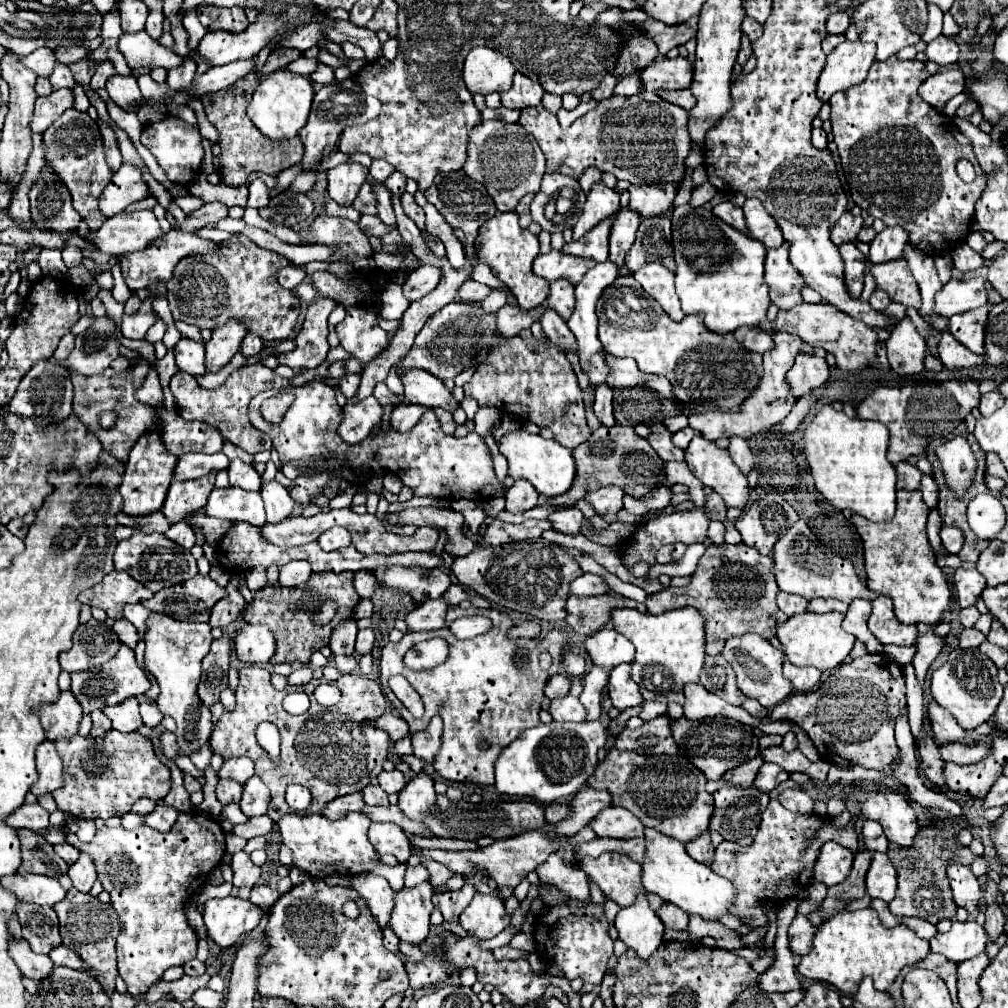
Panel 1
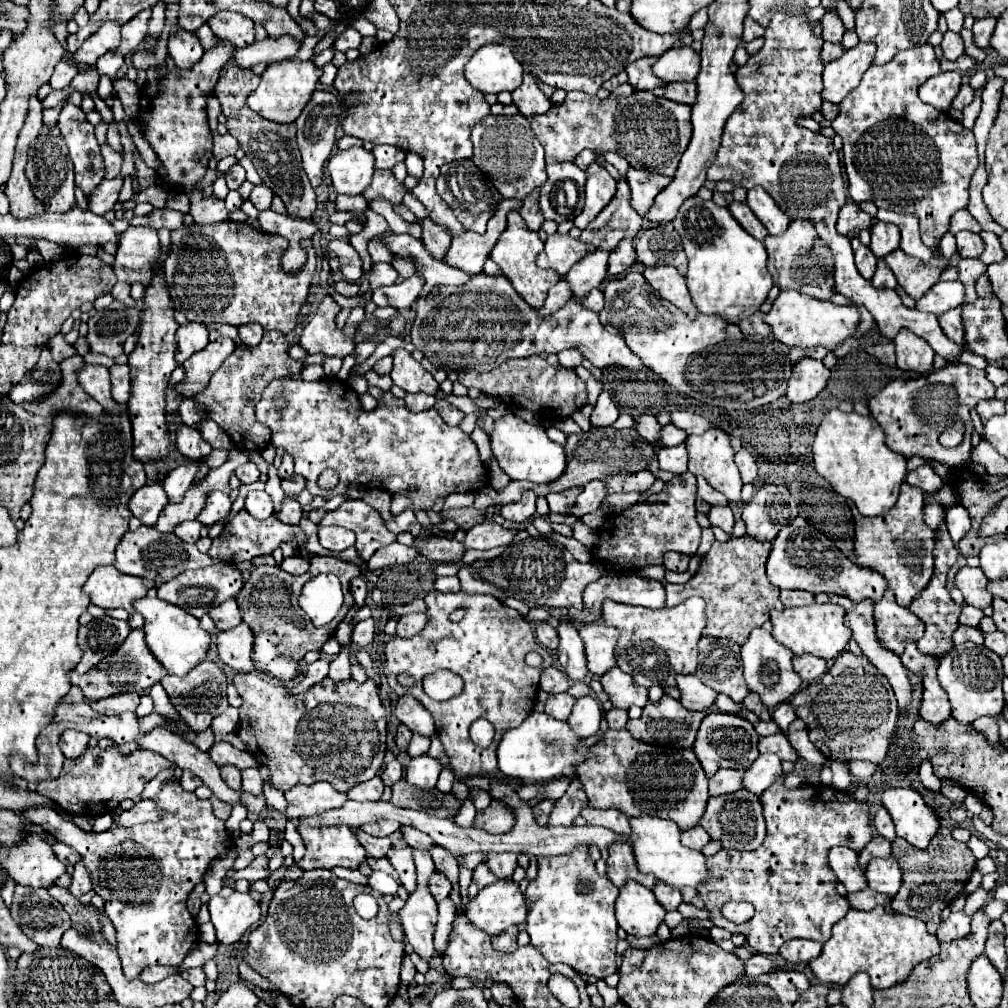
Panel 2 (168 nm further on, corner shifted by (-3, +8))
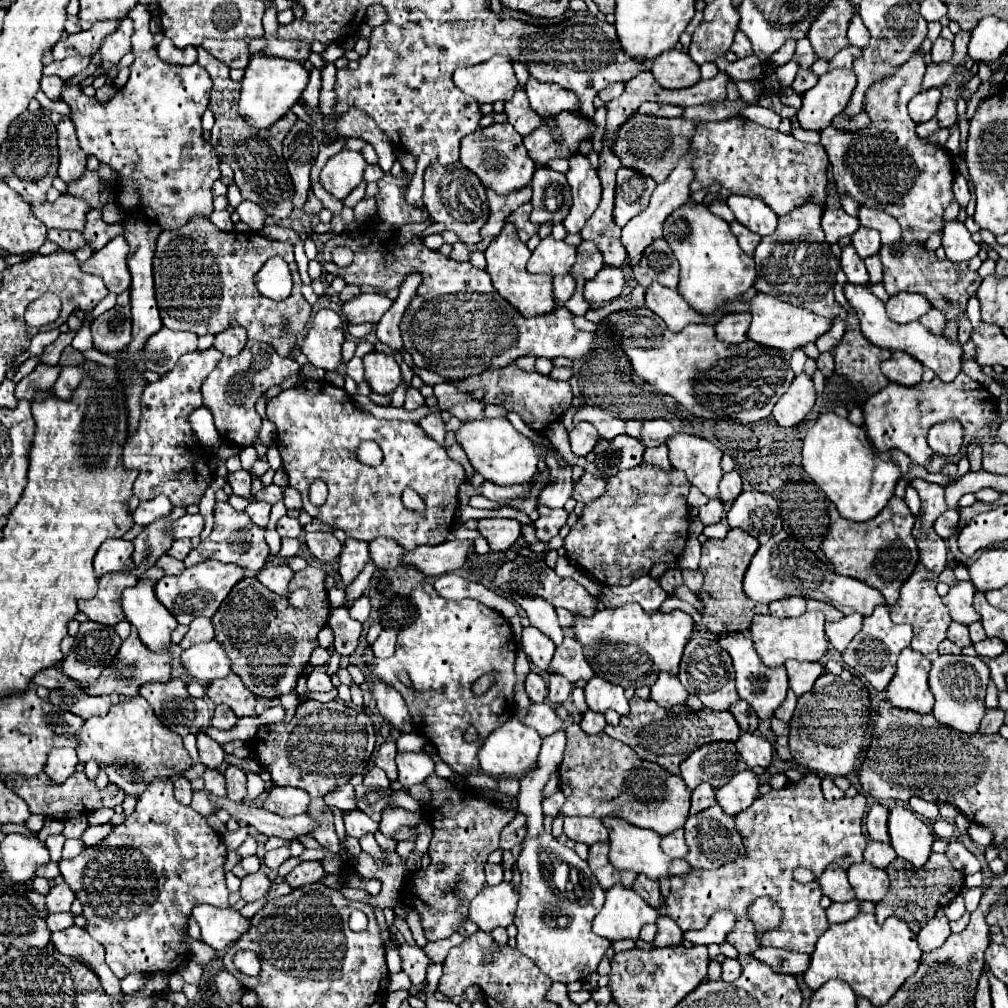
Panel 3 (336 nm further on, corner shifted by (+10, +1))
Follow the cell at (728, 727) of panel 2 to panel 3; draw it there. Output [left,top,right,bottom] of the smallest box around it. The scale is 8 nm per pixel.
[681,741,745,789]

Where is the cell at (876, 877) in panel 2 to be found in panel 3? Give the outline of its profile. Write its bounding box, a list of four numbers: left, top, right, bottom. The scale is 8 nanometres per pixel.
[847,863,889,903]

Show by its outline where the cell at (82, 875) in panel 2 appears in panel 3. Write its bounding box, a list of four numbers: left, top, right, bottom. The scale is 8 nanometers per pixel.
[47,881,75,913]

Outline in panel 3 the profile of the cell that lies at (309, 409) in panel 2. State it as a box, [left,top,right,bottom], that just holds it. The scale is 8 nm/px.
[267,379,465,551]

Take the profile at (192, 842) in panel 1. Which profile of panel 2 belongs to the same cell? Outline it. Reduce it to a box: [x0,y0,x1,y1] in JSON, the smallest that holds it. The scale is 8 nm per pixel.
[22,780,228,978]

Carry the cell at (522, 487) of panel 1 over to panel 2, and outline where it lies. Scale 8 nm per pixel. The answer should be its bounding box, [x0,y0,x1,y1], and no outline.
[500,492,536,522]

